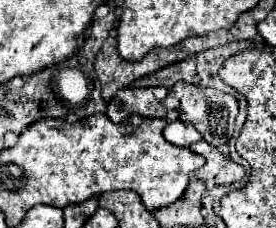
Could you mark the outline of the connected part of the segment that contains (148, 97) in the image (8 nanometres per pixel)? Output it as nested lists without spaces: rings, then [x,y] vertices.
[[[149,87],[139,91],[123,89],[109,102],[106,114],[114,123],[121,123],[133,113],[143,117],[165,117],[167,109],[161,105],[165,95],[165,87]]]

